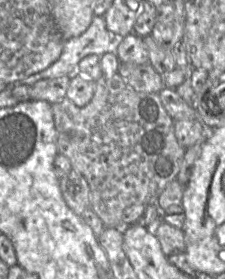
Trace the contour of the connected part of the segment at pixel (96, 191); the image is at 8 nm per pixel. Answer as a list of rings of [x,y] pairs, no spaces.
[[[117,72],[113,76],[103,74],[96,80],[94,96],[86,106],[77,107],[66,97],[51,105],[58,153],[65,155],[72,169],[87,180],[90,207],[106,227],[123,228],[123,217],[128,207],[134,204],[156,204],[167,185],[176,179],[186,149],[177,141],[174,121],[164,108],[159,93],[137,92]]]

